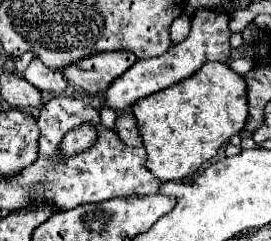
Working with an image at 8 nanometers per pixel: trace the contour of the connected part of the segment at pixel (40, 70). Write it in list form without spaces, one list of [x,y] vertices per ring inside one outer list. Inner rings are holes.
[[[33,59],[29,63],[29,67],[25,69],[23,77],[35,85],[39,91],[49,91],[49,93],[63,93],[67,87],[65,77],[61,75],[61,71],[53,71],[49,67],[45,67],[39,59]]]

